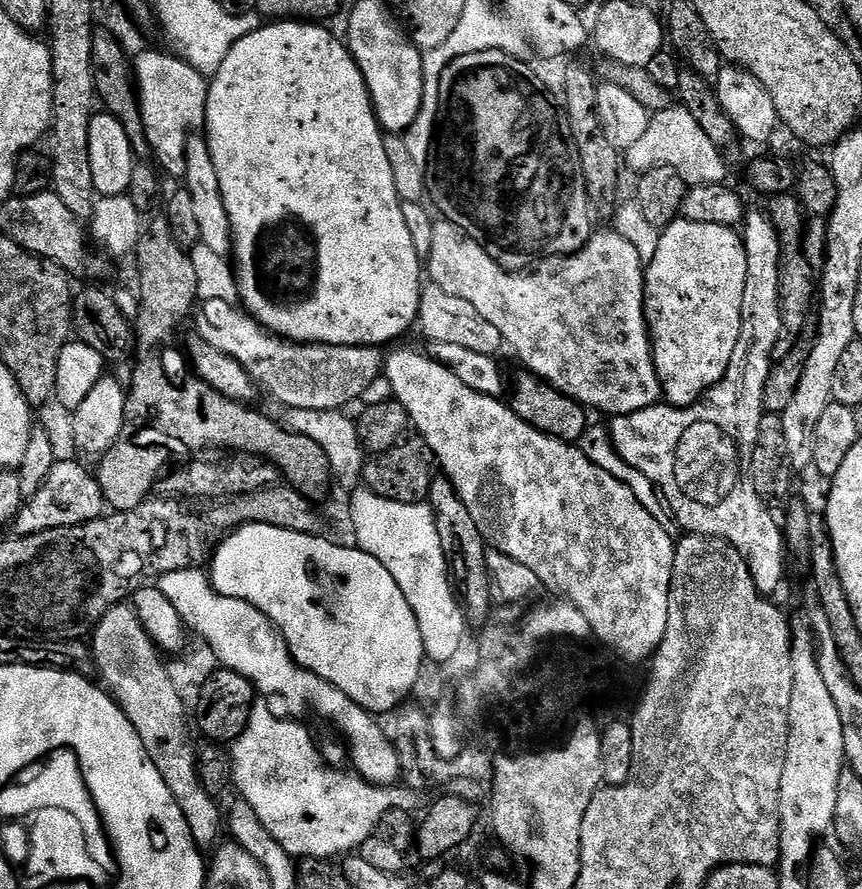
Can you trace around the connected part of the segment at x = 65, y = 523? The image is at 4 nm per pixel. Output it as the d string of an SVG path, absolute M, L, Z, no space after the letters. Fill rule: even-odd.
M57 459L50 478L42 482L38 494L27 497L14 521L16 536L29 536L45 532L47 528L73 528L105 515L106 505L100 483L91 471L87 472L76 460Z

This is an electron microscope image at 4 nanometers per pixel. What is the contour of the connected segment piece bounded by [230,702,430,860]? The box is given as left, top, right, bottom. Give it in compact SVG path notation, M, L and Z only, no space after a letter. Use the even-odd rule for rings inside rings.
M257 702L252 707L250 722L246 730L231 745L232 783L239 799L245 800L258 814L262 826L293 858L316 857L320 860L343 857L352 854L374 835L382 814L397 808L413 814L420 814L427 809L430 796L427 791L407 786L381 786L370 784L361 776L351 771L340 772L339 767L329 766L322 759L316 742L312 742L307 730L292 718L275 716L268 709L267 703Z

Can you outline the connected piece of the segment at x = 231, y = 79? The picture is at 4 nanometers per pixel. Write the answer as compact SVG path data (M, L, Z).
M295 18L281 20L279 22L268 22L256 29L256 31L246 34L226 54L222 66L217 70L216 75L211 77L208 86L208 105L204 115L204 128L206 129L206 141L210 158L214 164L214 170L218 176L218 186L222 192L222 202L226 208L226 214L230 220L230 230L232 231L232 251L230 253L231 263L234 265L234 275L236 279L236 290L239 303L244 311L256 321L261 328L267 328L273 336L278 336L282 340L292 340L296 344L329 344L330 346L354 346L355 348L367 348L369 346L385 346L391 340L396 340L408 327L417 323L420 314L420 290L422 287L422 258L414 250L414 242L410 239L410 230L406 226L406 218L402 218L404 204L400 199L398 190L394 186L394 172L390 170L390 160L386 158L384 149L385 133L376 120L376 111L372 108L372 99L368 93L366 82L362 78L362 70L354 62L352 53L349 52L347 43L336 36L331 36L327 32L327 27L321 26L316 22L301 22Z

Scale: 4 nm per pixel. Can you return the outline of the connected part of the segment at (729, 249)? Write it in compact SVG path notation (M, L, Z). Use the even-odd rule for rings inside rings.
M677 218L661 231L658 250L647 264L644 274L644 319L648 322L648 335L652 342L652 361L660 379L660 391L667 403L674 404L678 408L695 404L726 374L726 366L730 366L730 354L734 354L734 345L738 342L738 330L742 326L742 290L744 287L746 287L746 254L741 233L736 228L710 226L706 222L690 222Z

